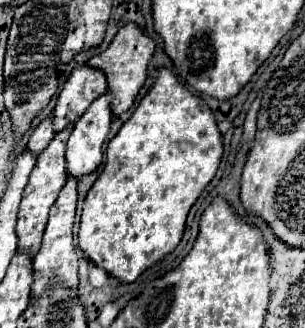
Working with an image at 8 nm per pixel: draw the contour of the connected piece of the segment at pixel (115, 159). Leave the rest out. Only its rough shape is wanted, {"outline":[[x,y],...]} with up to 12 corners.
{"outline":[[168,68],[108,142],[78,246],[134,282],[180,242],[222,134]]}

